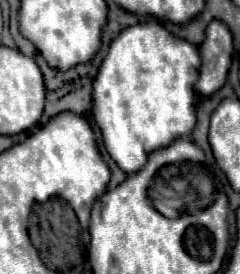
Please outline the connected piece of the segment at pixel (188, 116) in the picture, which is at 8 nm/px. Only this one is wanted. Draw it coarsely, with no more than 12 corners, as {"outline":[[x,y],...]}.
{"outline":[[158,21],[126,27],[94,79],[124,173],[190,137],[200,55]]}

